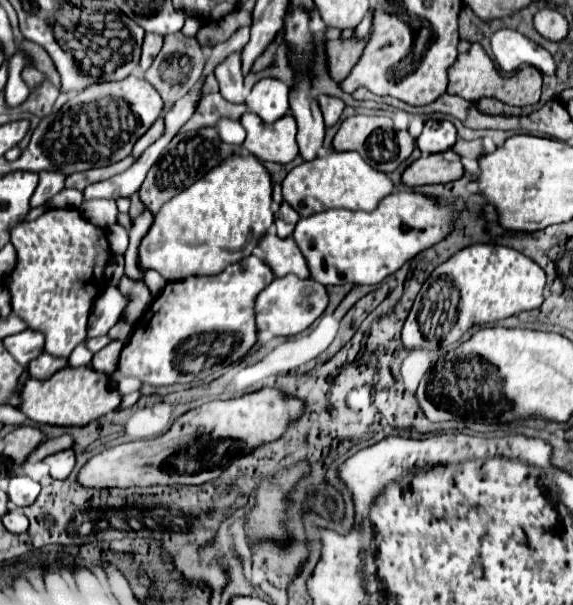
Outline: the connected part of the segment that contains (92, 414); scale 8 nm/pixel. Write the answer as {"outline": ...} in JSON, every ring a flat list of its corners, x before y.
{"outline":[[67,366,45,380,27,378,21,390,21,402,17,410,37,424,85,426,97,420,99,416,105,416,107,412,115,410,119,402,121,402,121,396,117,390,107,392,107,374,95,372,91,366,79,366,79,368]]}

